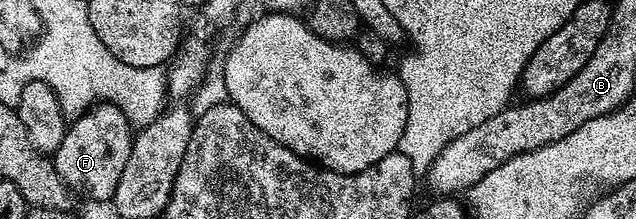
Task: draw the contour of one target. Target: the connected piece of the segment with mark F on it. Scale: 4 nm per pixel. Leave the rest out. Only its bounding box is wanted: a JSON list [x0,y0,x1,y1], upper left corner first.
[54,103,134,202]

